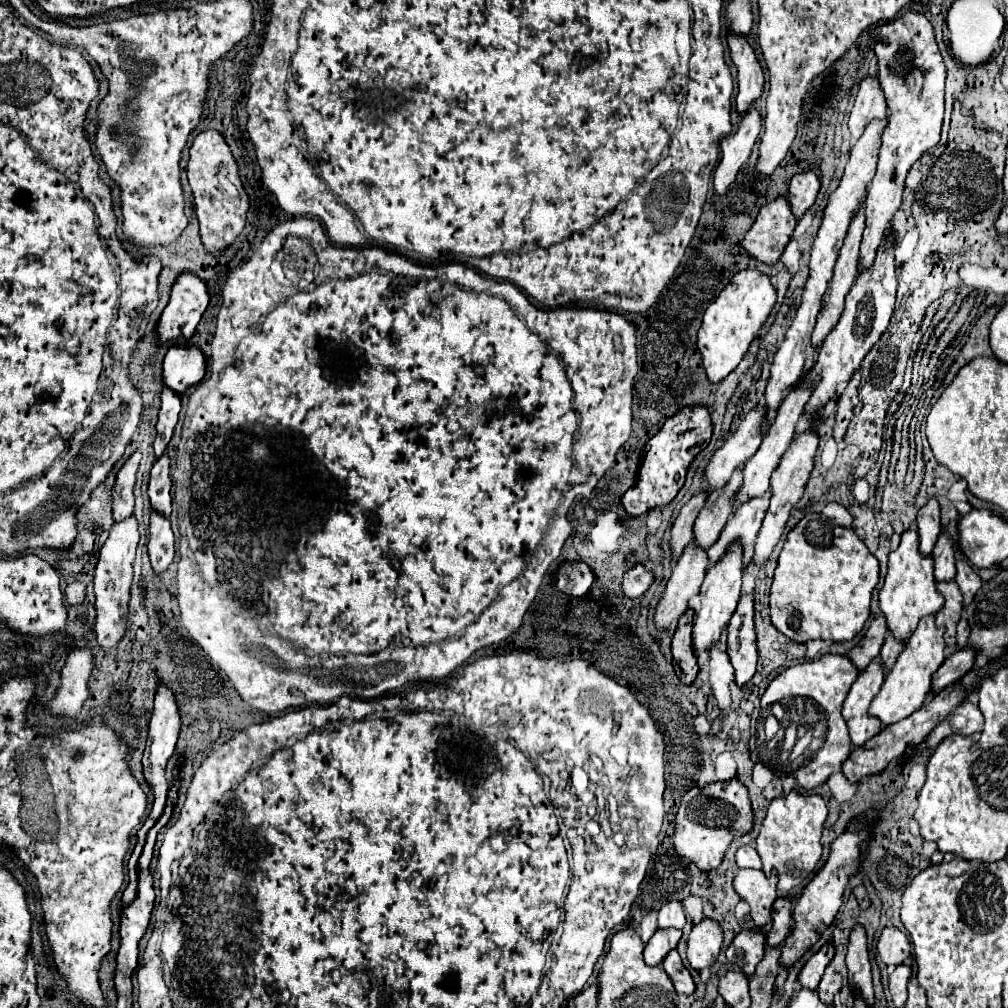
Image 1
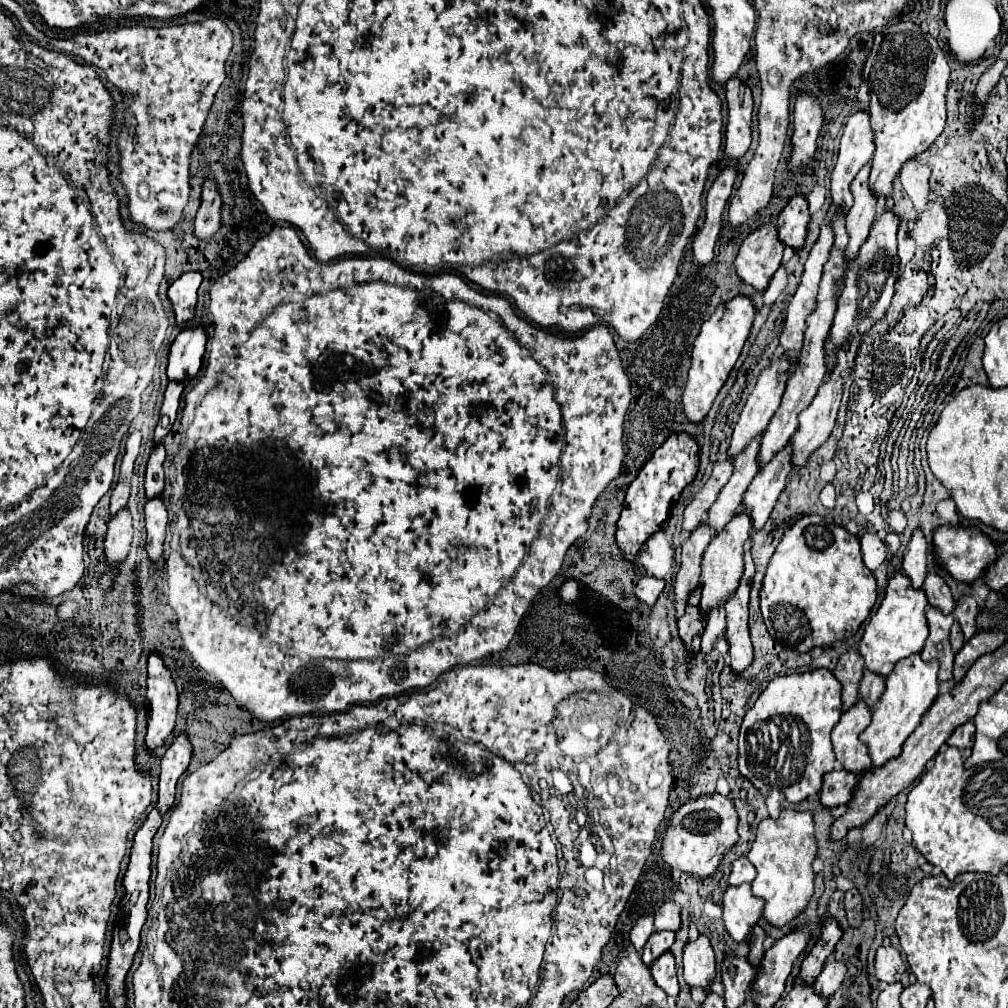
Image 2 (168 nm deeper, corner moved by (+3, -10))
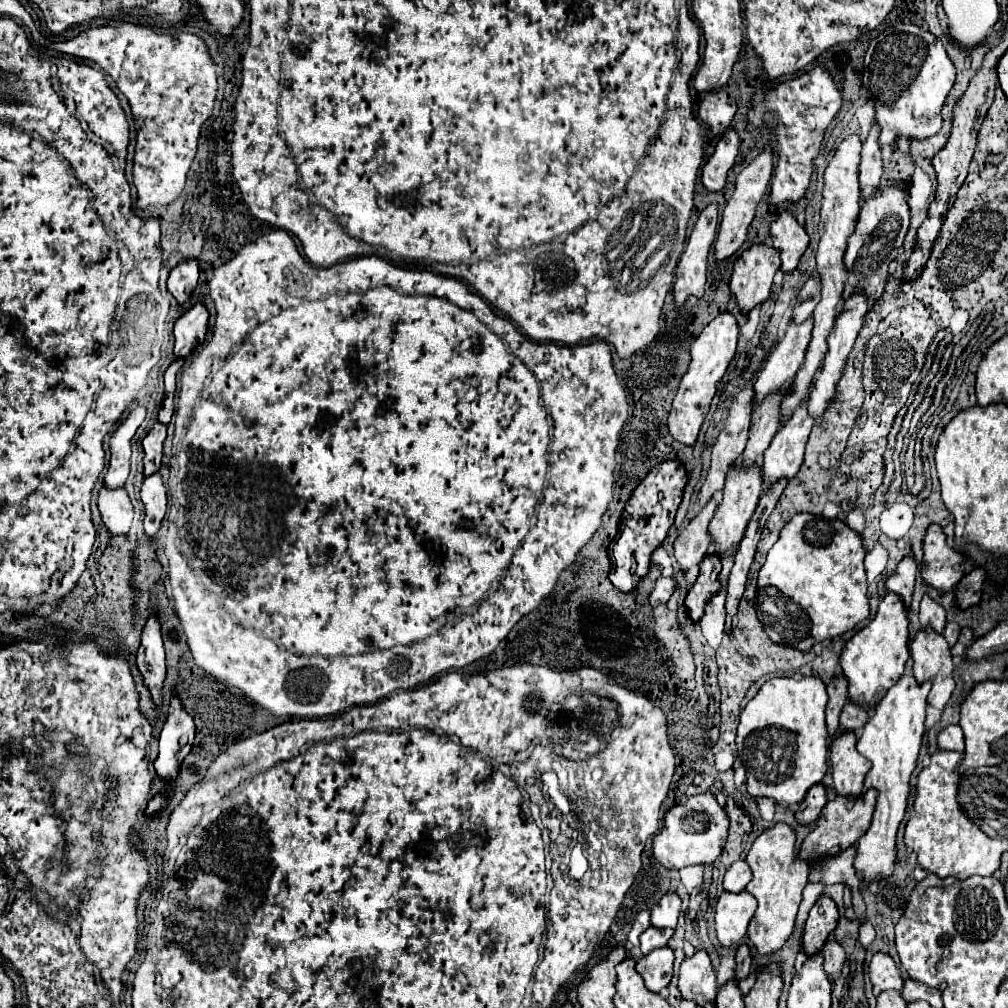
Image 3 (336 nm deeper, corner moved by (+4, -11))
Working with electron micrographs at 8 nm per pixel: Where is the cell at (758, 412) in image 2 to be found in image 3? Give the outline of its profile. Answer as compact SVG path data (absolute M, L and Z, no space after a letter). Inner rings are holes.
M809 317L807 321L803 321L801 325L791 323L791 325L787 327L785 337L773 347L773 351L771 351L771 355L769 355L769 359L767 359L767 363L765 363L765 367L763 367L763 371L757 375L757 381L755 381L757 399L755 399L755 403L759 403L759 399L763 399L769 391L779 391L781 385L783 385L787 379L795 377L795 373L797 373L799 367L803 365L805 351L807 351L807 345L809 345L809 341L811 341L811 331L813 331L813 319L811 319L811 317Z

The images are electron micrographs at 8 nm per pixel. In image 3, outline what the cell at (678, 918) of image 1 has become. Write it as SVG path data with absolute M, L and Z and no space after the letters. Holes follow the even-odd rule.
M665 893L651 909L651 923L655 927L677 927L677 917L681 911L681 899L677 893Z

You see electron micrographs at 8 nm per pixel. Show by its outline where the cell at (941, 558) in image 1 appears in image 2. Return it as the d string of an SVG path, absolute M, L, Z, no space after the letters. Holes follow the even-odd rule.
M930 570L928 576L926 576L926 580L924 580L922 590L926 592L930 606L940 608L944 614L950 614L952 612L954 598L952 598L952 592L950 592L946 580L940 574L936 574L934 570Z

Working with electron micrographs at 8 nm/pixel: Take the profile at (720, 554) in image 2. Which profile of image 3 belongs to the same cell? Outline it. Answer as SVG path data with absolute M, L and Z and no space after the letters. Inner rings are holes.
M733 463L729 467L729 473L727 473L727 481L725 481L725 489L723 489L723 501L721 505L717 507L711 523L709 523L709 533L713 537L713 545L715 545L715 553L725 557L727 551L737 545L741 541L741 535L757 507L757 501L763 493L763 483L761 483L761 463L751 463L751 465L745 465L745 463Z

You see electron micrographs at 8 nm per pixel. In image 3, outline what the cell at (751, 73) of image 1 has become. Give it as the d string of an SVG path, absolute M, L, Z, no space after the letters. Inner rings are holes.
M729 129L725 131L725 135L721 135L721 141L717 143L715 153L709 157L709 161L701 171L701 183L707 191L717 193L725 187L725 179L729 169L735 163L737 151L739 151L739 137L733 129Z

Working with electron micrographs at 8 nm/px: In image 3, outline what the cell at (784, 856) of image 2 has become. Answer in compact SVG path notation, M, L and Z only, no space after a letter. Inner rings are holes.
M777 823L775 827L763 831L751 845L745 861L753 871L753 879L749 881L745 891L757 899L757 911L749 925L747 937L757 955L765 957L779 951L793 933L795 915L801 903L801 891L807 885L809 865L795 857L795 831L785 823Z

